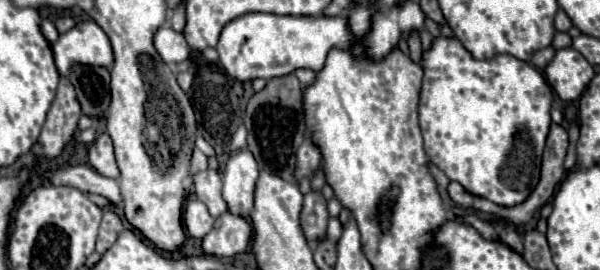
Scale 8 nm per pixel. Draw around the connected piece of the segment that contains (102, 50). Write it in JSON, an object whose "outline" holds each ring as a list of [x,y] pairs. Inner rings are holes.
{"outline":[[[81,22],[53,44],[55,64],[61,76],[71,74],[71,66],[113,66],[113,50],[107,34],[93,22]]]}

